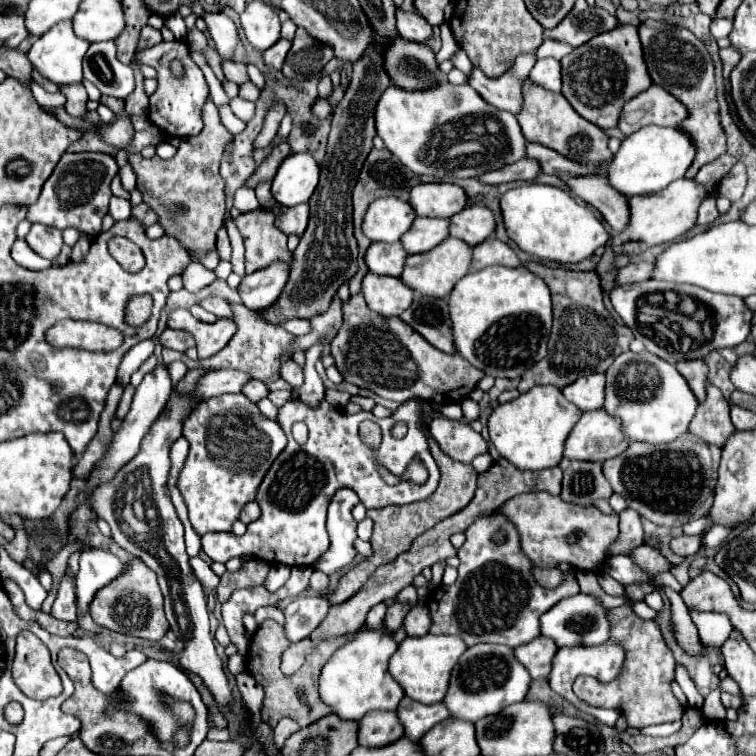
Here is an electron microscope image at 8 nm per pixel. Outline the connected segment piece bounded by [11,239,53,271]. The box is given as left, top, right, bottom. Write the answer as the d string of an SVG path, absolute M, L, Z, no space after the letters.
M17 239L11 247L11 257L15 259L15 263L19 263L21 267L25 269L49 269L53 263L49 259L43 259L39 257L29 245L25 239Z

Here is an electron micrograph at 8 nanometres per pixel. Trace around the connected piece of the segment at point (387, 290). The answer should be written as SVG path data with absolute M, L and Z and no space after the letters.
M371 271L363 279L361 293L365 295L369 309L375 309L383 317L401 315L413 303L413 291L399 277Z

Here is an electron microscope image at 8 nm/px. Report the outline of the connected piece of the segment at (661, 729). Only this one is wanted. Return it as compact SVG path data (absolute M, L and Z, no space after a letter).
M676 722L676 727L668 727L668 724L659 724L659 725L654 725L654 726L649 726L641 729L641 733L648 735L648 736L669 736L677 731L680 730L681 728L681 722Z

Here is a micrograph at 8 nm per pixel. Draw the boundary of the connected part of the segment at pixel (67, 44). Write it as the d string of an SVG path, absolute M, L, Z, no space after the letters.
M59 21L39 41L33 43L29 59L47 79L57 85L83 81L83 57L89 49L89 41L79 39L71 21Z

